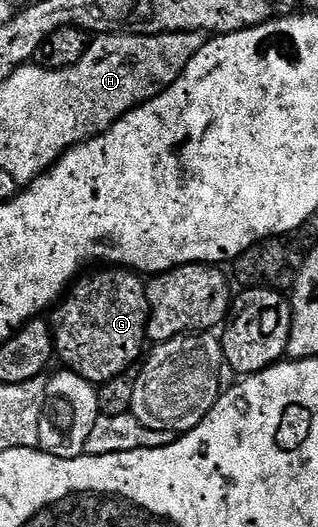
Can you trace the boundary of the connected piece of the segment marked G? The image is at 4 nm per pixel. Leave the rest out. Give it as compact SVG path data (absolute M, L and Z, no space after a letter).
M99 268L91 273L95 272L88 278L80 277L58 303L53 319L54 353L66 369L77 372L85 380L102 384L132 369L136 365L134 362L138 363L144 357L143 345L149 342L147 319L151 316L151 305L147 299L147 282L136 271L130 268Z

